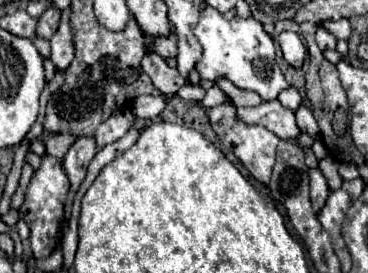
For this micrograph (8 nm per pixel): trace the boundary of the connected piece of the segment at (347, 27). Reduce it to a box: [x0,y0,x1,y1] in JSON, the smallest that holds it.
[323,18,351,40]

